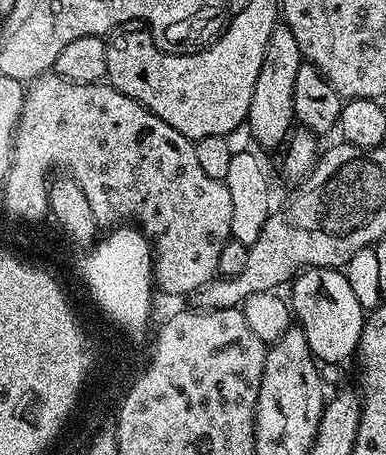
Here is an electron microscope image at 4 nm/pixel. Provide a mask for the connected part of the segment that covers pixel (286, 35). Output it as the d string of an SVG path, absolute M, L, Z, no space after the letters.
M284 25L277 26L271 33L271 41L267 41L267 53L263 53L263 65L255 81L255 93L251 93L251 109L247 125L253 134L253 142L258 148L260 146L280 148L294 130L295 73L299 73L302 62L301 50L299 44L295 42L291 29Z

